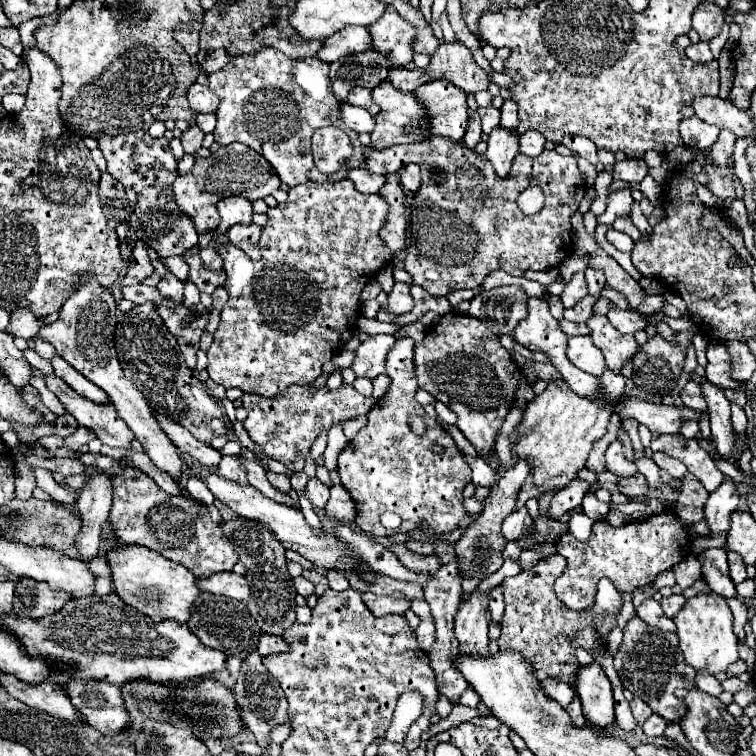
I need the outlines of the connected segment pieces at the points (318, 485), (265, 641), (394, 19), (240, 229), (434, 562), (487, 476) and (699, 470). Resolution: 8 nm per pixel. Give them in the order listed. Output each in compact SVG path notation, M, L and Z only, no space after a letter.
M310 478L306 484L306 496L310 498L310 502L316 510L322 510L330 498L330 488L324 486L318 478Z
M262 634L260 636L258 654L262 658L264 656L270 656L270 654L276 654L276 652L286 652L286 650L288 650L288 644L280 636L270 636L270 634Z
M388 6L382 18L368 26L368 30L374 38L372 48L384 54L392 62L392 66L402 68L412 62L412 42L416 40L416 28L410 22L404 22L404 18L396 14L396 10Z
M248 224L248 226L232 226L228 230L228 238L240 248L244 250L252 260L260 260L260 250L258 250L258 240L260 240L262 228L258 224Z
M392 544L390 550L398 556L398 560L404 566L408 566L408 570L414 570L414 572L428 572L428 574L432 574L432 570L442 566L442 562L436 556L422 556L422 554L410 552L404 544Z
M466 456L466 462L472 468L472 482L476 488L492 488L498 482L498 472L480 456Z
M666 434L652 440L652 452L666 452L668 456L686 464L708 492L714 492L722 484L722 472L716 468L710 454L698 446L696 438L684 438L682 434Z

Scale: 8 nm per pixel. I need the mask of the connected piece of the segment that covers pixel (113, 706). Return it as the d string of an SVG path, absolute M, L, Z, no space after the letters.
M70 680L64 690L86 722L102 734L116 734L128 726L120 688L96 680Z

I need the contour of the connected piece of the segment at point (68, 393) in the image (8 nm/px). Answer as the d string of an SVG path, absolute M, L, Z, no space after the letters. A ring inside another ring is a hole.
M44 376L44 380L46 380L46 388L54 392L60 398L60 402L66 406L68 414L72 414L80 426L94 430L100 442L108 446L130 446L134 434L126 426L126 422L120 420L114 406L94 404L82 398L58 376Z

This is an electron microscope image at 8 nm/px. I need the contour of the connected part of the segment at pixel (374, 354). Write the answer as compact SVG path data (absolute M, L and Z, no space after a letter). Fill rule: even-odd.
M386 334L366 338L356 350L356 358L352 362L354 374L366 376L370 380L384 374L386 372L386 356L388 356L388 350L392 350L394 344L396 344L396 338L386 336Z

